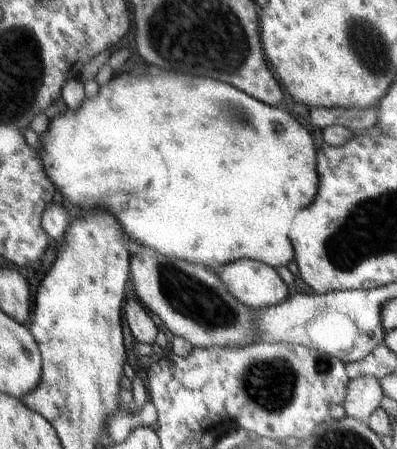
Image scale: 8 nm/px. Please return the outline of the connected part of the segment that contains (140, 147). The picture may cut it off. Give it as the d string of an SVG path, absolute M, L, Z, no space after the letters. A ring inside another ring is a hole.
M147 70L138 74L114 75L108 84L99 88L96 96L86 97L80 104L80 108L74 111L68 109L64 114L52 118L48 130L39 138L42 148L37 152L44 166L45 176L52 182L53 188L58 190L70 204L74 204L76 208L86 208L86 210L94 208L107 211L115 217L121 232L127 239L132 238L134 243L144 244L163 256L198 264L217 274L220 274L220 269L224 264L241 259L256 260L274 269L286 267L294 261L295 253L289 238L294 214L300 208L307 208L314 201L319 183L315 172L317 150L314 147L314 140L310 132L284 108L280 110L274 106L266 106L222 81L196 78L190 74L180 74L176 70L158 70L158 74L152 74L152 70ZM140 198L144 198L150 206L142 204Z

